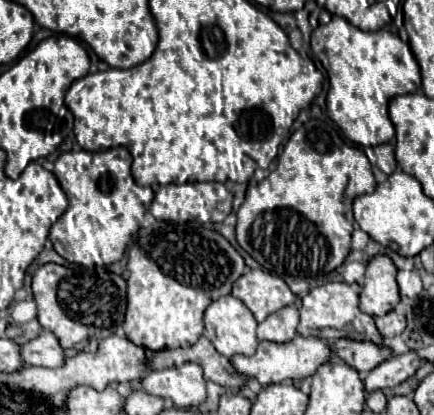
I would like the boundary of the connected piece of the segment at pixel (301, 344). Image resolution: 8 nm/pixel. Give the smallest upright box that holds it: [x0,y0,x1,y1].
[229,336,331,386]

